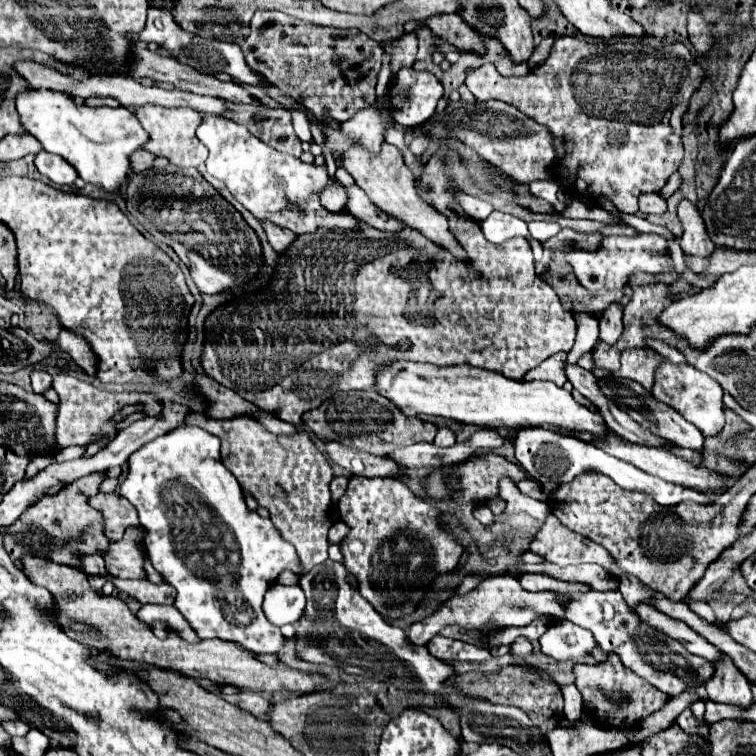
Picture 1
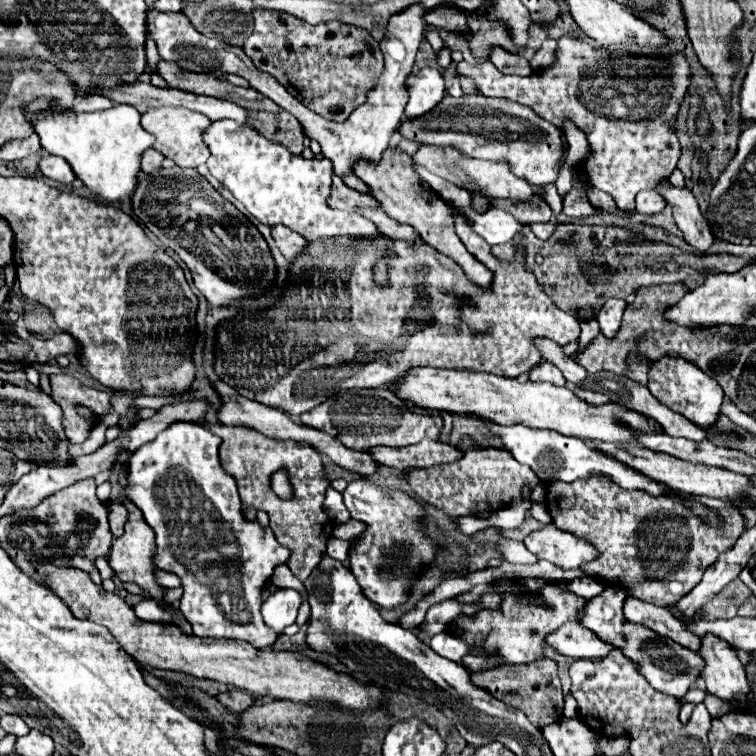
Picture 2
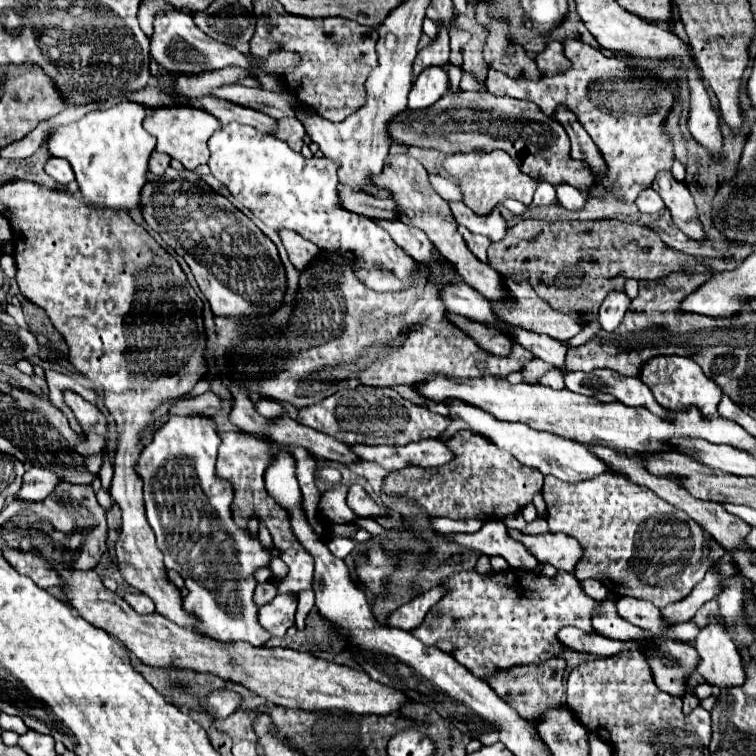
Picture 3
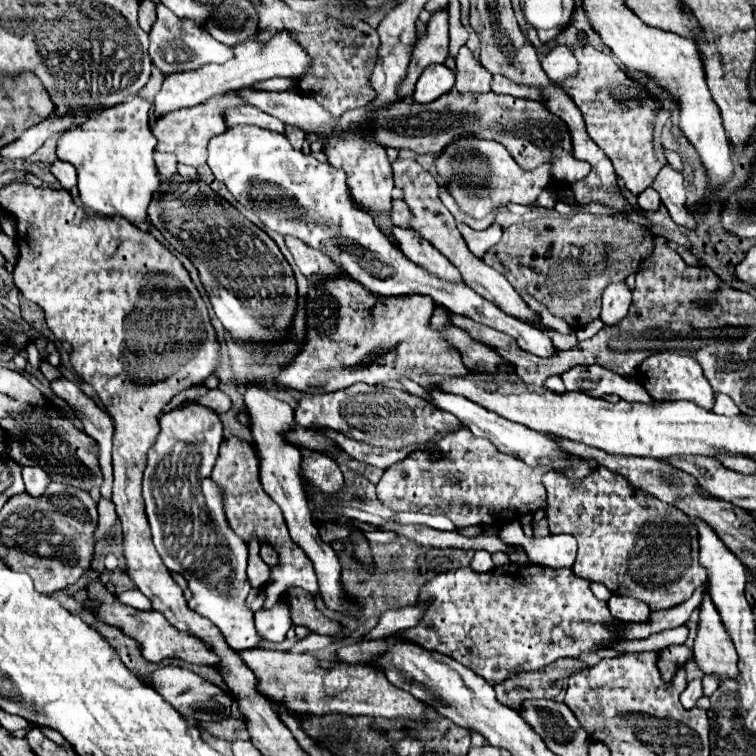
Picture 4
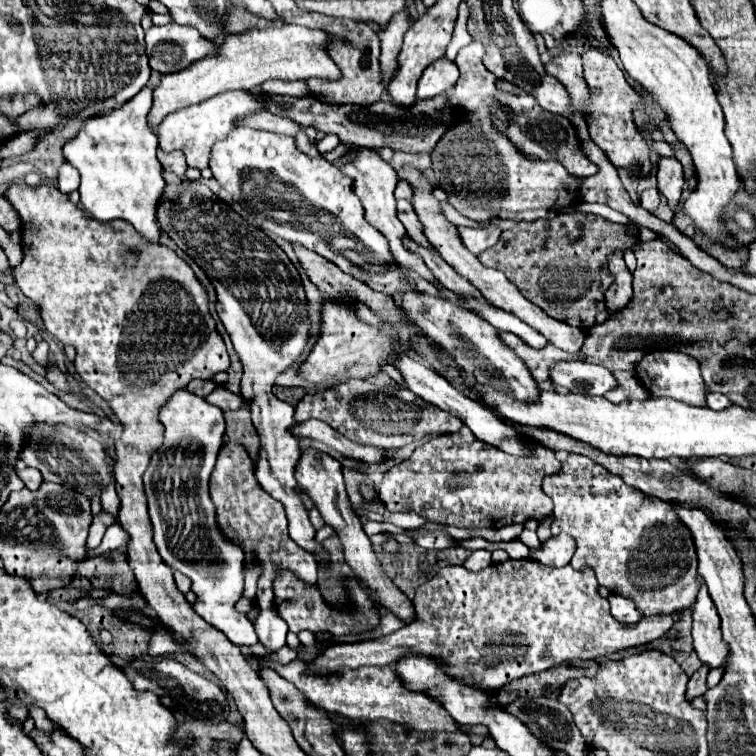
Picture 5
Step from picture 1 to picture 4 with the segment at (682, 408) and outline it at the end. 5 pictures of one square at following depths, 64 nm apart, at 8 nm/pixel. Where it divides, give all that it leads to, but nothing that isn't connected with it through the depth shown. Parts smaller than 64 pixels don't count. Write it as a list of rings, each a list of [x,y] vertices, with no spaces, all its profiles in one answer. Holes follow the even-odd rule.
[[[676,352],[654,354],[648,360],[644,360],[644,364],[640,364],[636,380],[640,380],[640,384],[644,384],[644,388],[648,388],[648,394],[660,402],[690,400],[690,402],[700,404],[704,410],[712,410],[712,406],[716,402],[714,388],[704,378],[700,364],[696,364],[696,360],[692,360],[692,356],[684,356],[684,354],[676,354]]]

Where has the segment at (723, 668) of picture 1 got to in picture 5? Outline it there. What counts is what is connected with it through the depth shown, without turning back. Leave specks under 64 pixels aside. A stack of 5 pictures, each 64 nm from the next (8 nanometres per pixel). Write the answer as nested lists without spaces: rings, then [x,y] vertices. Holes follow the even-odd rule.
[[[704,586],[700,588],[698,598],[692,606],[692,618],[694,618],[694,624],[692,624],[694,650],[700,662],[706,664],[708,668],[726,668],[730,648],[722,640],[720,616]]]

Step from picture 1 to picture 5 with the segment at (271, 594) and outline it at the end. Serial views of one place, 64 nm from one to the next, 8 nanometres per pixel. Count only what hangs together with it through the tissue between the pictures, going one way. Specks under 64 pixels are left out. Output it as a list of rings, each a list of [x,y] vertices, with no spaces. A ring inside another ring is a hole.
[[[262,610],[254,622],[258,640],[270,648],[270,650],[280,650],[286,644],[286,632],[288,624],[280,618],[280,614],[272,610]]]

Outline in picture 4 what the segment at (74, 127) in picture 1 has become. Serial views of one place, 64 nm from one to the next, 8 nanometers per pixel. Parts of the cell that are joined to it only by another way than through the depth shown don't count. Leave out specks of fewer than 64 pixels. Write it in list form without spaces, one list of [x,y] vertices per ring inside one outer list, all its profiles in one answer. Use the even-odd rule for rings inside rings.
[[[130,96],[116,106],[95,106],[96,117],[88,118],[78,128],[66,130],[56,146],[56,156],[70,162],[78,172],[80,200],[88,210],[104,216],[120,214],[134,224],[146,218],[146,208],[154,190],[160,188],[160,178],[154,166],[156,138],[148,128],[150,102],[140,96]]]

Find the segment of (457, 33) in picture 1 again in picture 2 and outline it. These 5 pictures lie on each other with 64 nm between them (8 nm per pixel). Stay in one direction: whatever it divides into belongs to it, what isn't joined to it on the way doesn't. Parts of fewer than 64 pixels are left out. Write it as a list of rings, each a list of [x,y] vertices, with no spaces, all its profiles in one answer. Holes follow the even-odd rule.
[[[436,8],[428,14],[424,14],[424,22],[434,26],[434,28],[442,28],[442,30],[450,30],[456,34],[464,34],[470,30],[466,14],[452,10],[452,8]]]

